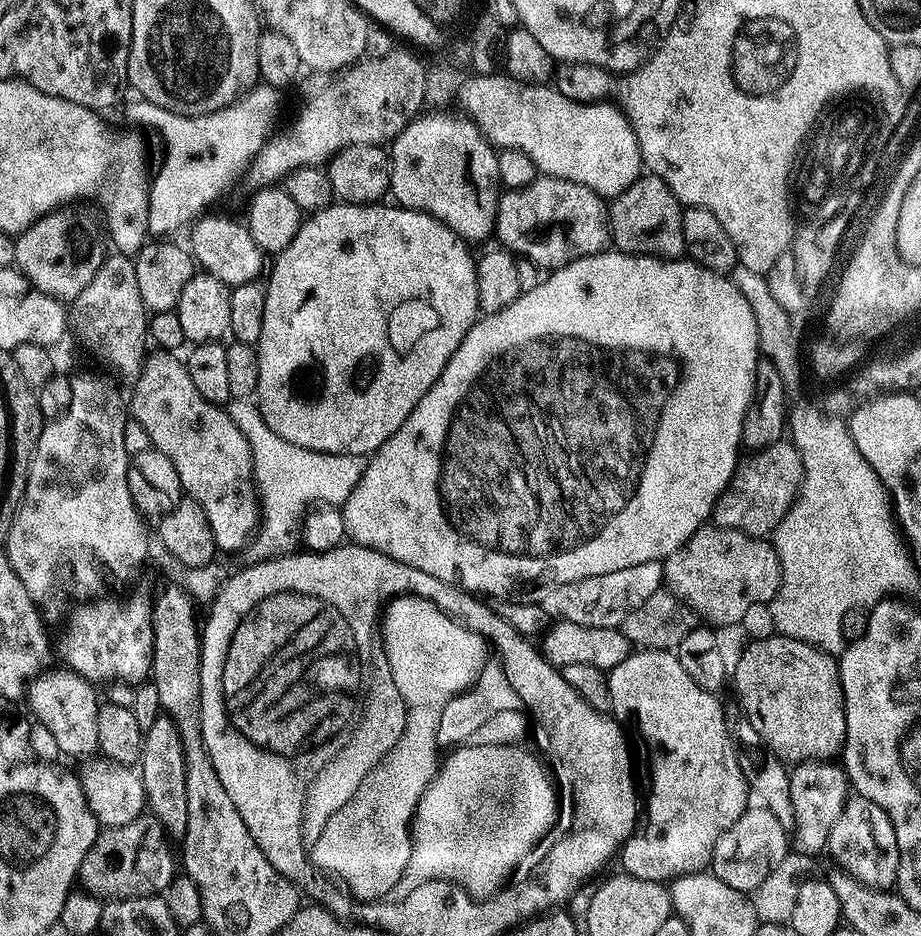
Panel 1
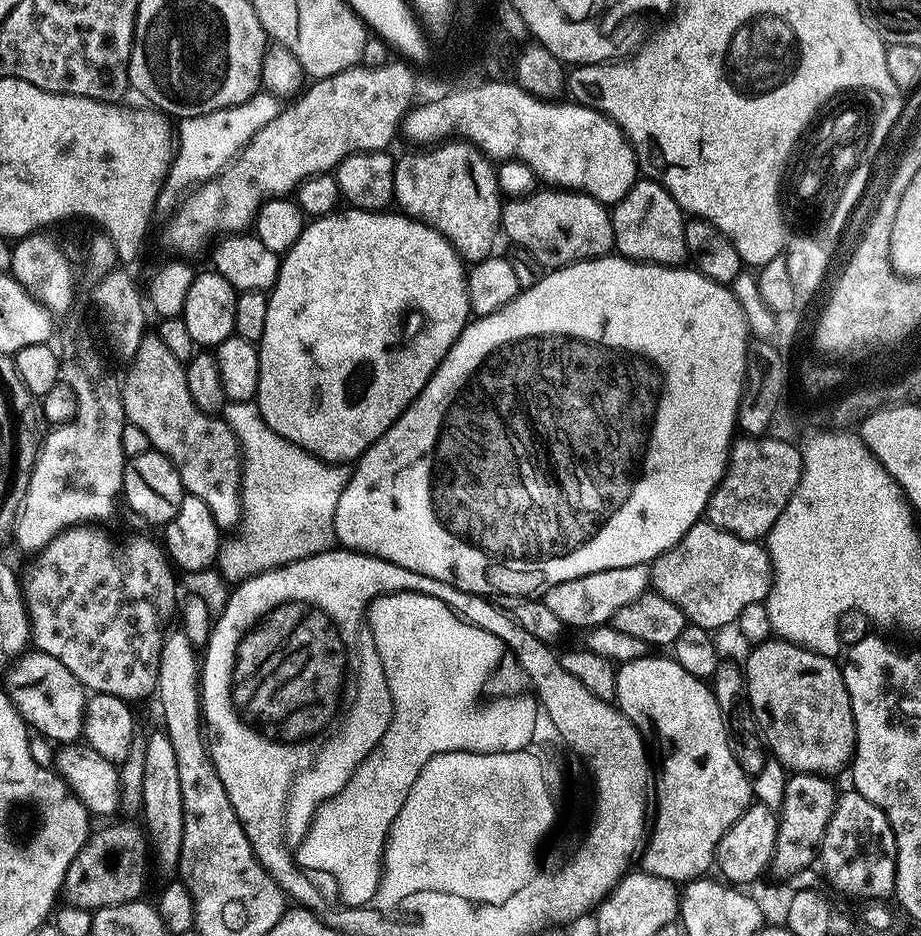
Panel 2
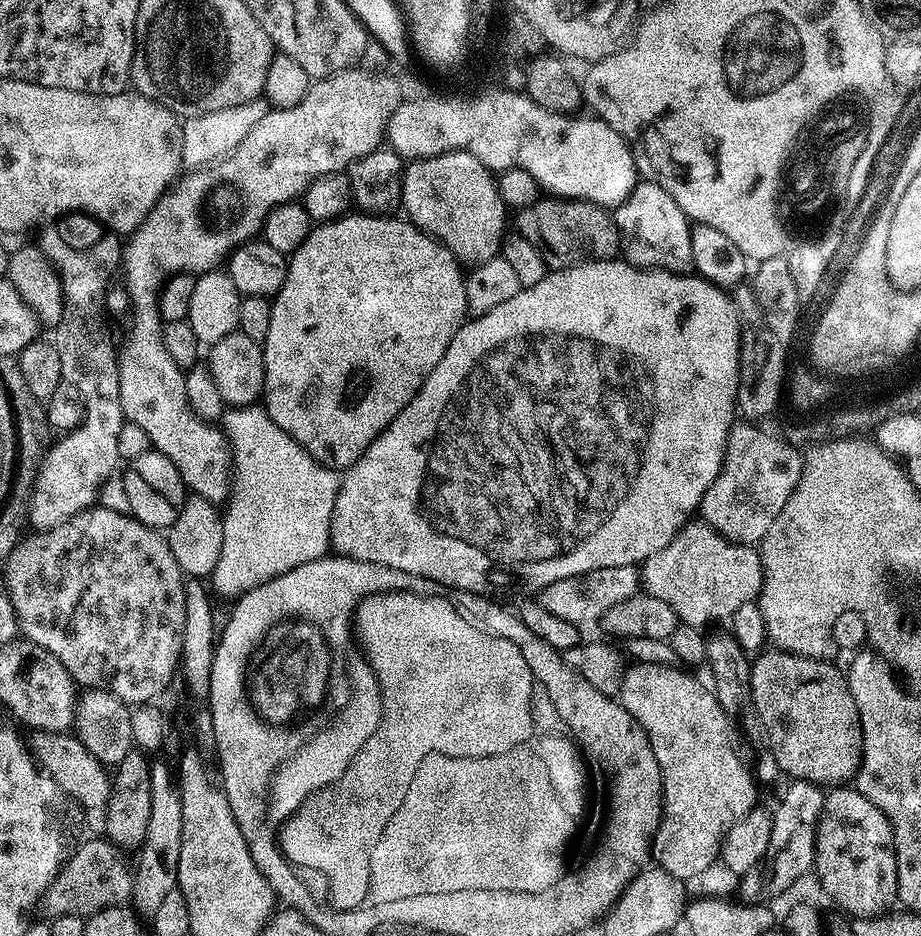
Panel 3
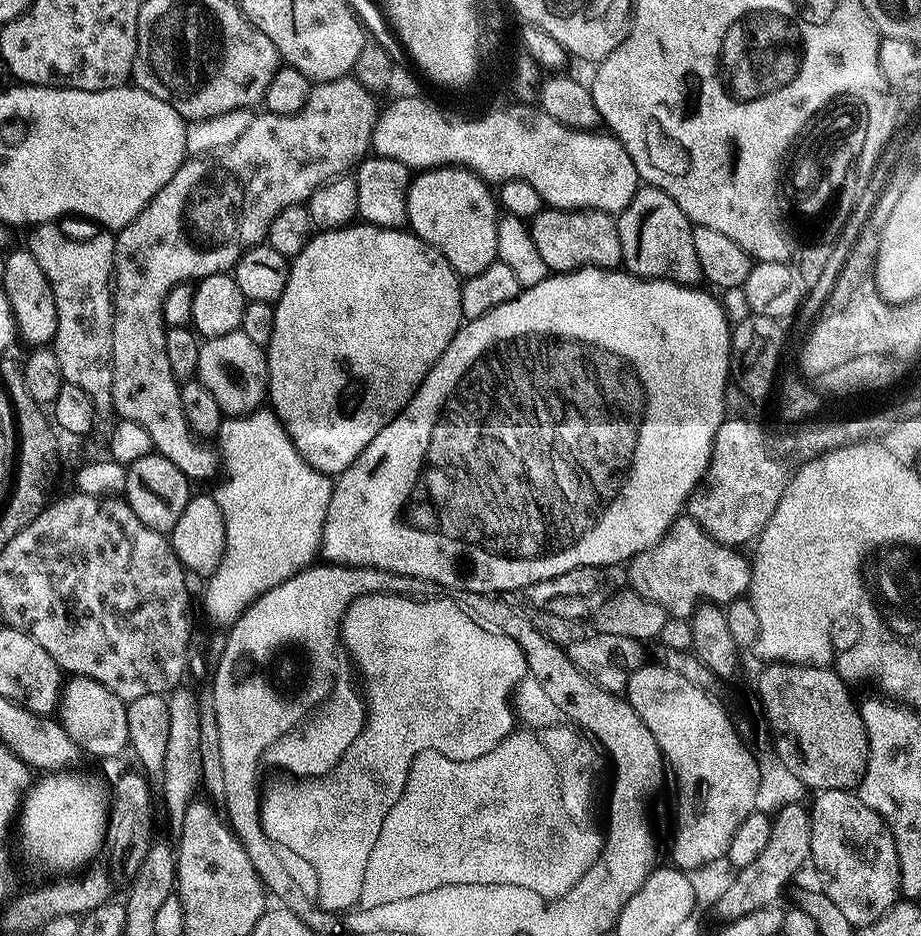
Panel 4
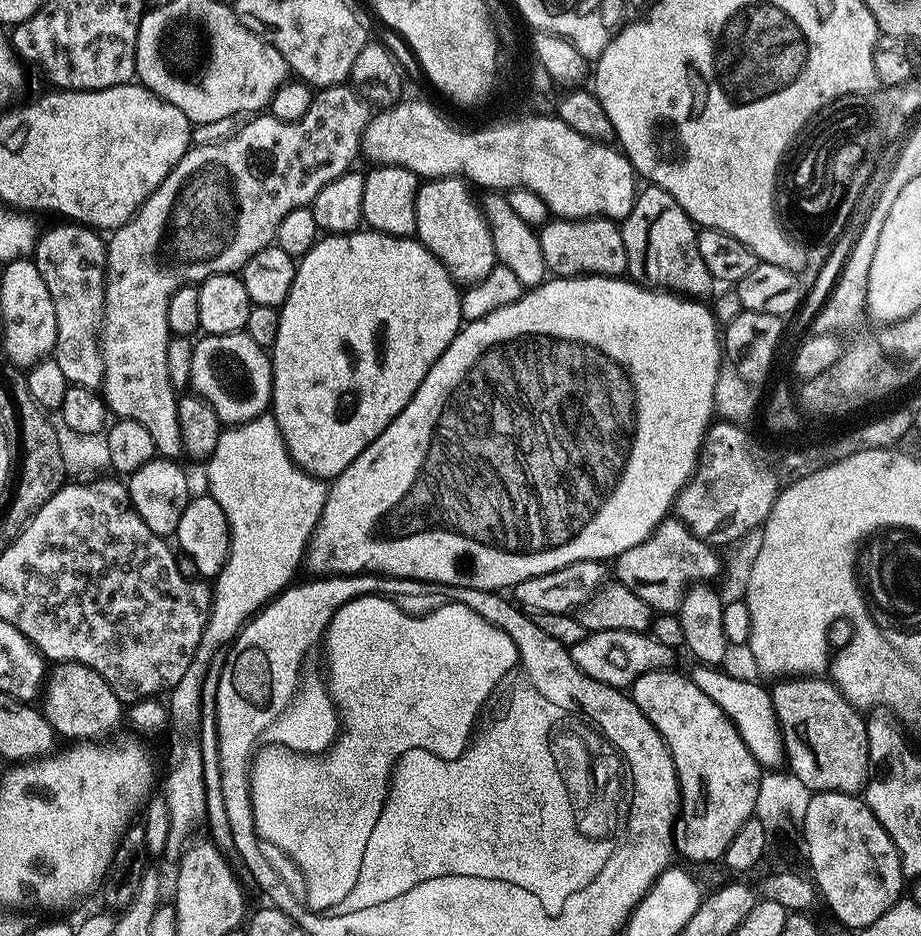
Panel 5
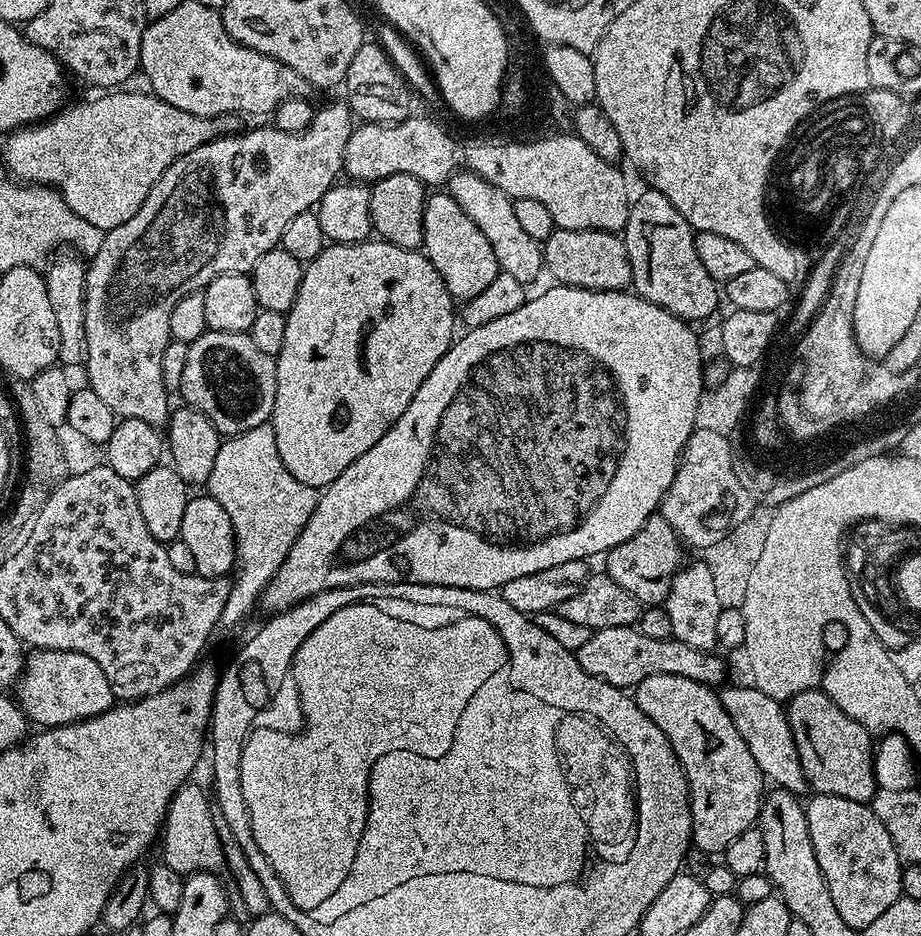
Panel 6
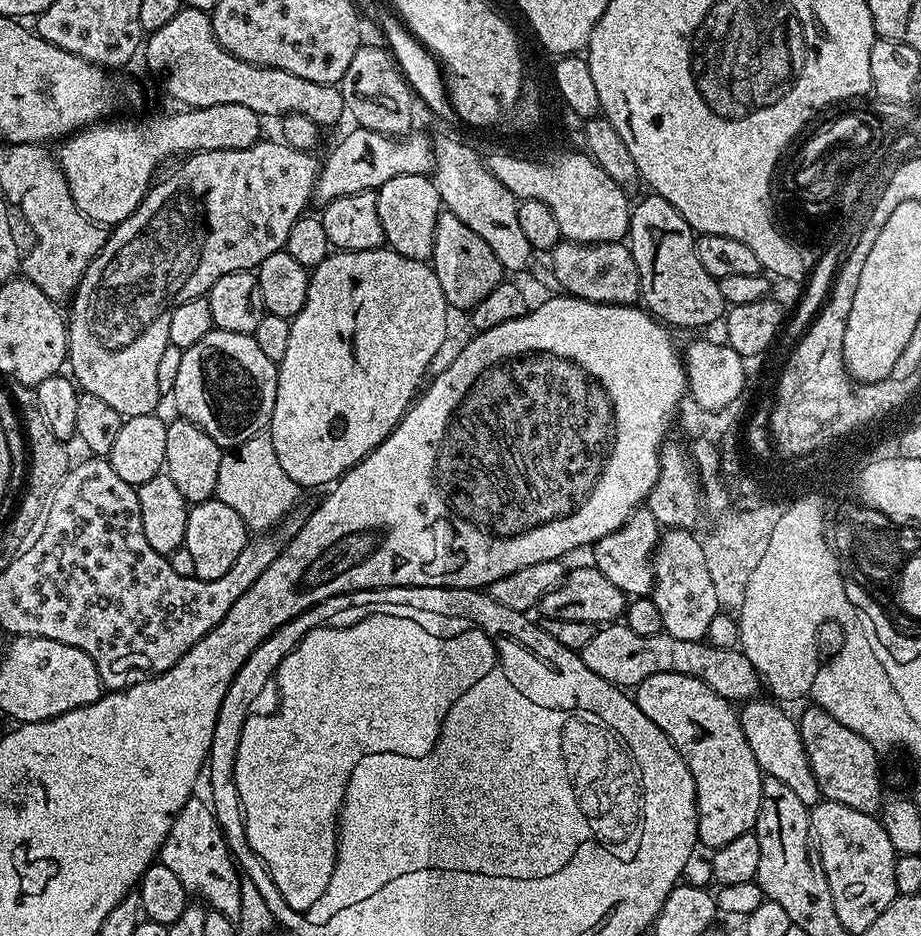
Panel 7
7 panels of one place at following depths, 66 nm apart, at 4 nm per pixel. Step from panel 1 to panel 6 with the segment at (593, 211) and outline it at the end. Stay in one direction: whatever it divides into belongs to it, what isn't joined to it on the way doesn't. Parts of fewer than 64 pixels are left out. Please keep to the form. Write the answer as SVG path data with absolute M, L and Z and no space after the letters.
M556 228L542 241L544 267L557 285L585 288L591 292L622 292L632 283L630 258L626 254L623 235L606 230L566 230Z

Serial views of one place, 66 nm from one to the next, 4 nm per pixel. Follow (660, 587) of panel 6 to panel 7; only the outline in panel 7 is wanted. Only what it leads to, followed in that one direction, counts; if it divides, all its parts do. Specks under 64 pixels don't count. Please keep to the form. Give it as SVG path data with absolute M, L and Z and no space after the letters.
M641 506L620 529L606 534L598 543L591 545L591 563L599 572L606 574L606 578L610 578L610 582L614 582L614 586L618 586L618 590L622 590L625 597L651 596L654 579L652 562L661 535L661 524L654 518L654 514L650 514L647 506Z

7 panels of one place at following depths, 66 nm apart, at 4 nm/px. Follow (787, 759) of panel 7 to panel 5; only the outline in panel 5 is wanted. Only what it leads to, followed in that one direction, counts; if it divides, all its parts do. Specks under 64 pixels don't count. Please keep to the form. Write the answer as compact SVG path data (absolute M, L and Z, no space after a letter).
M708 666L703 669L704 680L700 684L702 694L714 702L734 722L742 742L746 742L746 750L754 754L761 769L780 770L785 767L786 753L784 751L784 735L774 710L771 691L752 680L743 680L740 676L731 676L728 672L720 672L719 667Z

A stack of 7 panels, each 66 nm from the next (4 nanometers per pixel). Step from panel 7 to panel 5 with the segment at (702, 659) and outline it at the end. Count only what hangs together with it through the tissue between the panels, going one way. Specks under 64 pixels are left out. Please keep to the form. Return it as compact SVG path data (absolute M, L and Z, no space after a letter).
M598 631L589 633L582 642L571 645L569 649L575 665L595 680L602 681L613 688L631 687L633 681L648 672L663 672L671 669L674 650L662 646L651 634L630 631Z

